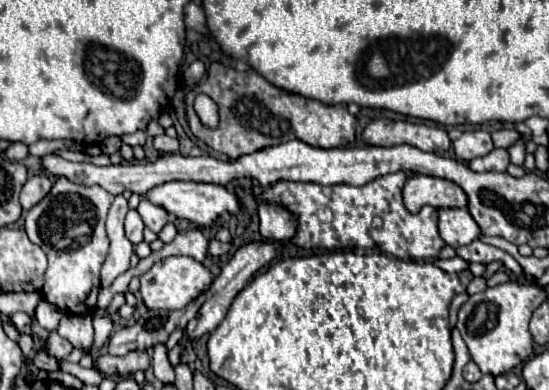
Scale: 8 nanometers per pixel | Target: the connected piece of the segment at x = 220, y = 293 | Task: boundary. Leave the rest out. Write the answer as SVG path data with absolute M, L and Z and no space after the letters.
M258 241L258 243L246 243L246 245L242 245L242 247L234 253L234 257L228 261L228 265L222 267L220 275L214 279L214 283L212 283L210 289L206 291L206 301L204 301L204 305L200 307L200 311L196 313L196 317L194 317L194 319L188 323L188 327L186 327L188 337L190 337L190 339L198 339L198 337L202 337L204 333L212 333L212 331L220 325L220 321L224 319L224 315L228 313L230 303L234 301L236 293L238 293L240 289L244 289L244 285L250 281L250 277L252 277L260 267L264 267L266 263L270 263L278 253L280 253L280 245L270 243L270 241Z

